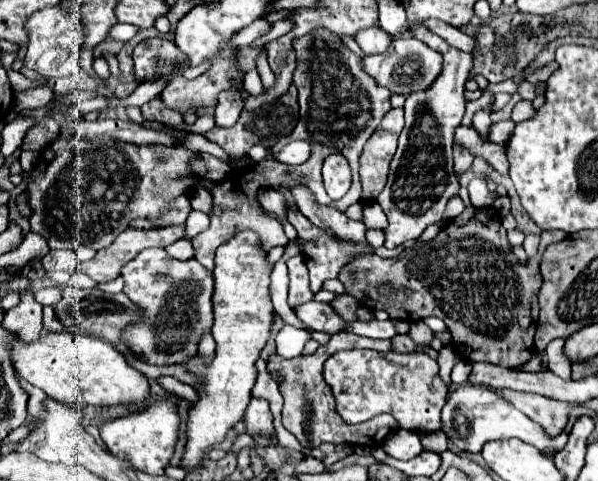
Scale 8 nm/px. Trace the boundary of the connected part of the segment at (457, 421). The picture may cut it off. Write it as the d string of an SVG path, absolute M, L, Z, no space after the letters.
M464 386L448 396L446 406L442 408L442 432L452 444L456 444L460 452L480 452L488 440L502 438L520 438L526 444L534 444L544 454L548 454L550 450L558 454L566 446L564 432L558 436L546 436L546 430L540 424L532 422L526 414L516 410L500 394L492 392L486 386Z

